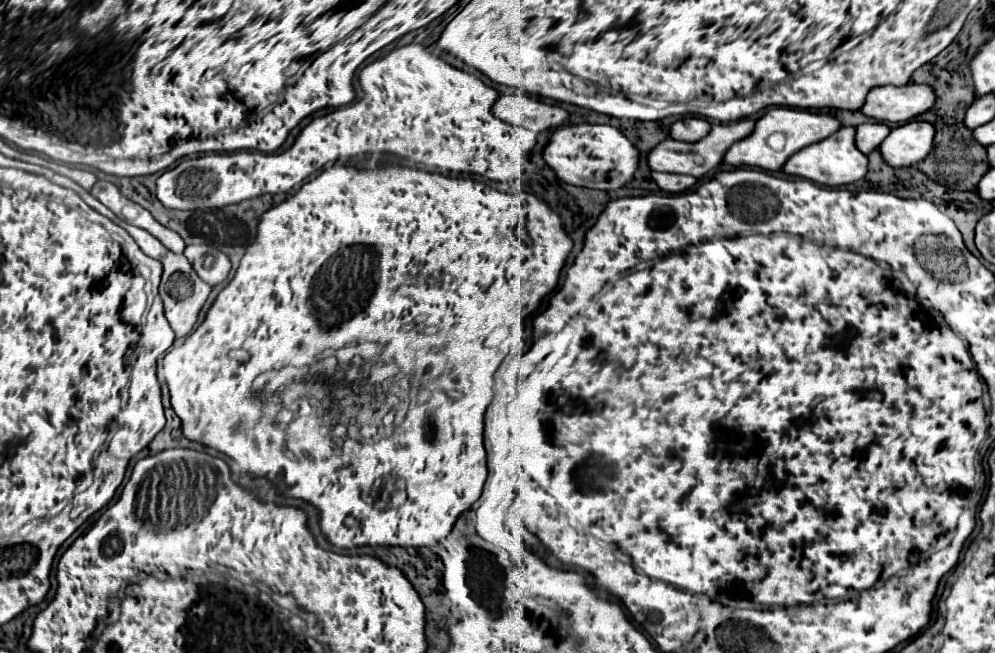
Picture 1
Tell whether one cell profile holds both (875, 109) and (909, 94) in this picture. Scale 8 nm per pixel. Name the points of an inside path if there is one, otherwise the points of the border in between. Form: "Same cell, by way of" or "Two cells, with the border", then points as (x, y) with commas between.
Same cell, by way of (877, 110)

